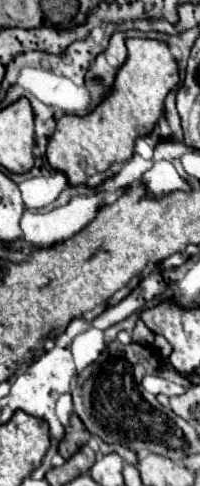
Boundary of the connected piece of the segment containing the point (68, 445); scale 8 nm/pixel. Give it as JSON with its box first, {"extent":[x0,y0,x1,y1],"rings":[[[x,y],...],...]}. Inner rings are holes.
{"extent":[58,414,90,460],"rings":[[[76,414],[70,416],[70,424],[66,426],[66,436],[62,444],[58,446],[58,452],[62,454],[64,460],[68,460],[74,452],[78,452],[86,442],[90,440],[90,432],[84,428],[80,418]]]}

